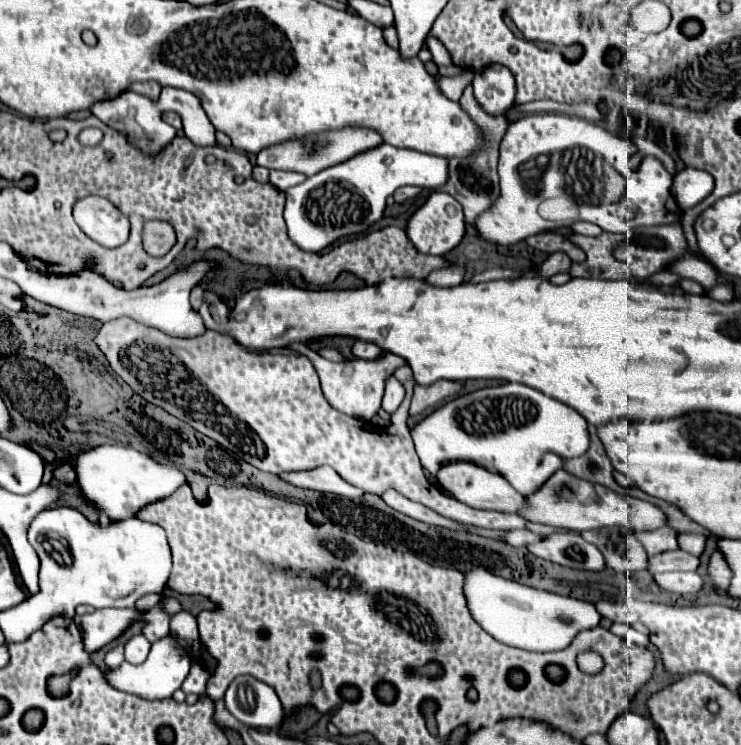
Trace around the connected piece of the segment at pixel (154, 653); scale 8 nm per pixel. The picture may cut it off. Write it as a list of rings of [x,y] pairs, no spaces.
[[[163,638],[159,642],[155,642],[151,646],[151,654],[149,658],[139,664],[139,666],[131,666],[129,662],[123,662],[119,668],[109,668],[105,670],[105,680],[107,684],[111,684],[115,690],[121,690],[121,692],[127,692],[127,694],[135,694],[143,700],[165,700],[165,698],[171,698],[175,690],[181,688],[183,680],[187,678],[191,667],[191,660],[185,650],[171,638]]]

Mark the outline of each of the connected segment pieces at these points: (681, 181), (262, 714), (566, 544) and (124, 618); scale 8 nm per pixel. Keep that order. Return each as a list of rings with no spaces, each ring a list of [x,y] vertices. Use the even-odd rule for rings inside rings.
[[[683,168],[673,176],[673,196],[677,204],[687,210],[697,206],[703,198],[707,198],[713,190],[713,176],[695,168]]]
[[[237,676],[229,684],[223,702],[237,720],[253,728],[273,728],[283,718],[275,690],[253,676]]]
[[[555,532],[543,536],[539,542],[527,544],[527,550],[543,560],[567,566],[567,568],[579,568],[579,570],[603,570],[603,554],[595,550],[587,540],[583,540],[579,534],[569,532]]]
[[[101,608],[75,618],[81,626],[83,646],[87,652],[97,652],[119,638],[139,618],[137,608]]]

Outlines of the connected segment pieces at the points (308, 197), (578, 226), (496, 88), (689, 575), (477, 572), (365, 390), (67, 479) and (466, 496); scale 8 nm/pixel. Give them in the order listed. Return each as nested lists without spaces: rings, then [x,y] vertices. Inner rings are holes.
[[[389,144],[377,146],[375,150],[369,150],[367,154],[359,154],[359,158],[351,158],[339,166],[331,166],[327,170],[321,170],[319,174],[307,178],[305,182],[293,186],[291,190],[285,192],[287,202],[285,202],[285,224],[287,224],[287,236],[289,240],[303,252],[321,252],[341,236],[351,236],[351,234],[363,234],[371,224],[381,220],[385,200],[391,196],[399,186],[415,184],[421,188],[431,188],[437,190],[443,186],[443,180],[447,180],[447,160],[433,156],[433,154],[423,154],[417,150],[399,150]]]
[[[573,222],[571,230],[575,234],[583,234],[583,236],[599,236],[603,230],[599,230],[599,226],[591,224],[591,222]]]
[[[487,66],[475,72],[473,96],[489,116],[505,114],[513,106],[515,80],[505,66]]]
[[[663,572],[655,574],[655,582],[675,594],[693,594],[701,590],[701,580],[697,572]]]
[[[473,566],[461,572],[465,576],[463,594],[467,598],[467,608],[473,620],[483,626],[487,634],[507,646],[533,652],[565,650],[581,630],[595,628],[601,620],[591,602],[537,590],[515,580],[495,576],[481,566]]]
[[[315,352],[307,354],[321,378],[321,388],[323,394],[327,398],[327,402],[337,408],[339,412],[365,420],[369,422],[381,408],[381,398],[383,398],[383,390],[385,390],[385,380],[397,370],[397,368],[408,365],[407,361],[395,354],[383,354],[375,360],[343,360],[343,362],[329,362],[321,356],[317,356]]]
[[[63,464],[59,466],[55,472],[53,472],[53,480],[55,482],[61,482],[65,486],[71,486],[75,482],[75,470],[71,464]]]
[[[449,462],[439,468],[437,472],[437,482],[441,488],[457,498],[459,502],[471,506],[471,508],[481,508],[481,510],[503,510],[503,512],[515,512],[519,506],[523,506],[523,494],[517,490],[511,490],[507,486],[507,480],[499,474],[491,474],[471,462]]]

